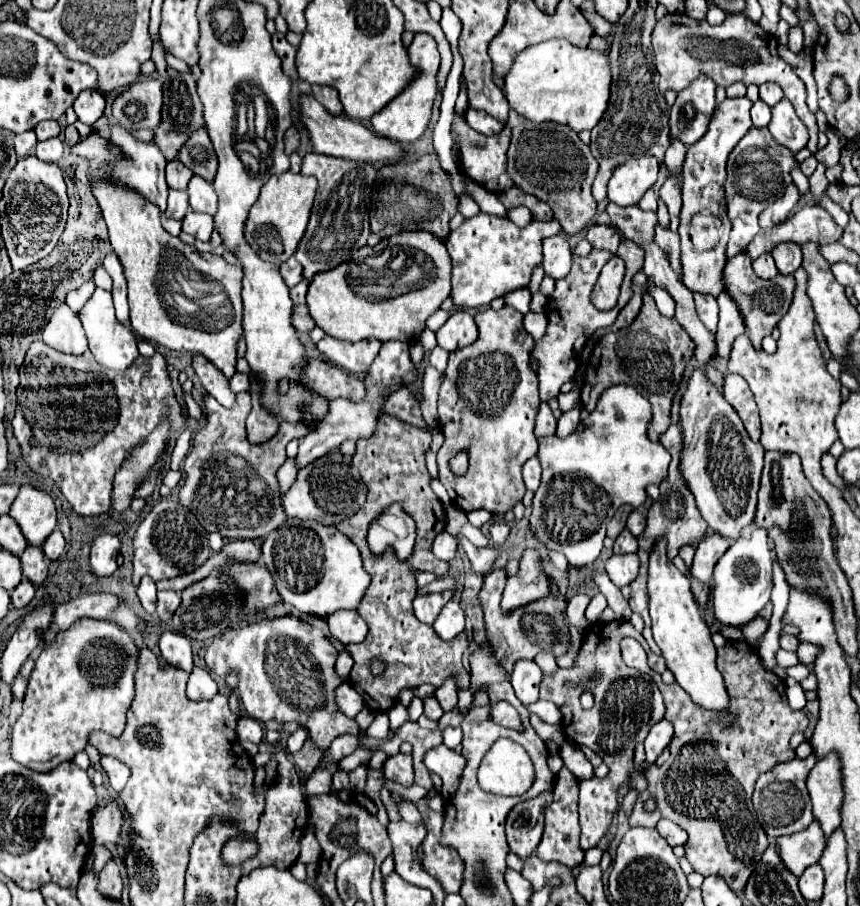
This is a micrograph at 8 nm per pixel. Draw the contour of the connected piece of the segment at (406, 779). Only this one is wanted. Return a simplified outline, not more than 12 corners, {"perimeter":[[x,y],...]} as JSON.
{"perimeter":[[411,754],[389,756],[383,764],[387,780],[411,786]]}

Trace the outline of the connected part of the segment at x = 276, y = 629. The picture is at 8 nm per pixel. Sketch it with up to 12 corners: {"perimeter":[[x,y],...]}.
{"perimeter":[[295,616],[227,628],[247,716],[299,722],[327,748],[359,734],[333,692],[337,650]]}

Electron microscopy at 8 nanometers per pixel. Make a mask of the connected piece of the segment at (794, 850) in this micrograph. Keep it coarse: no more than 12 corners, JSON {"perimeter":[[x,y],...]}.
{"perimeter":[[819,820],[777,838],[779,856],[795,876],[819,862],[825,834]]}

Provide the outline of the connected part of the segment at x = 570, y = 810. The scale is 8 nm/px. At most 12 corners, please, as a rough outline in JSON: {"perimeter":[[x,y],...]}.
{"perimeter":[[563,766],[545,808],[541,860],[583,862],[579,780]]}

